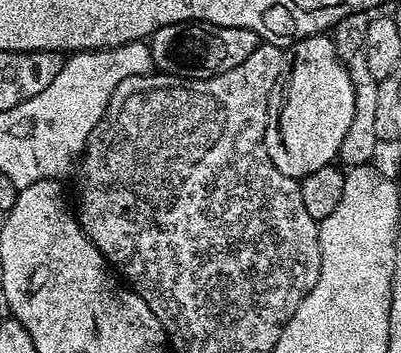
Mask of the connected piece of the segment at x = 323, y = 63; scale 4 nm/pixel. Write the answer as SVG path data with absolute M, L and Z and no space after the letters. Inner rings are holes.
M320 34L299 40L293 45L292 54L289 56L289 75L287 80L287 93L279 104L279 109L274 109L273 118L268 119L265 146L269 150L269 158L273 158L273 166L281 170L281 174L289 174L289 178L301 181L304 176L325 166L335 164L341 142L353 122L355 109L355 91L353 78L349 74L347 65L339 56L339 51L334 39L330 35Z

